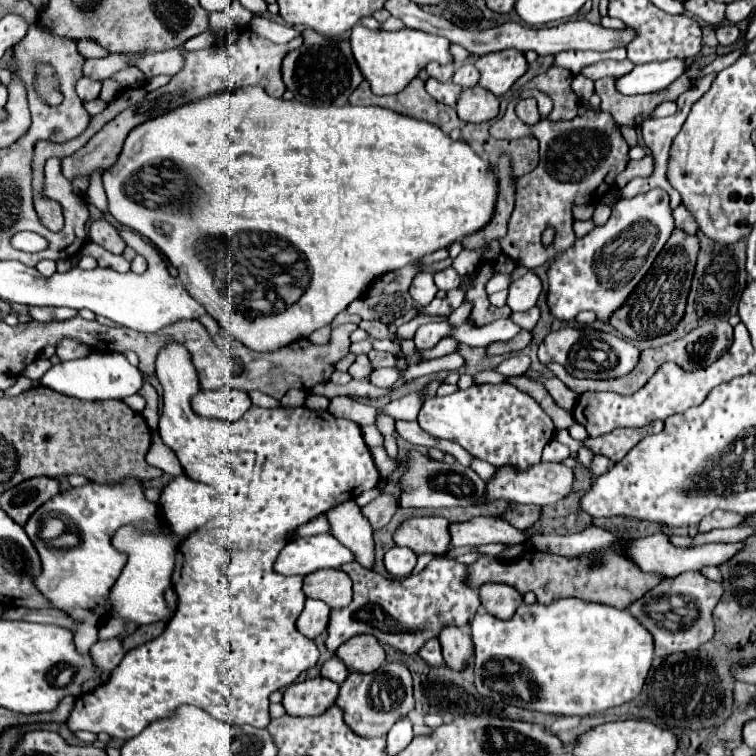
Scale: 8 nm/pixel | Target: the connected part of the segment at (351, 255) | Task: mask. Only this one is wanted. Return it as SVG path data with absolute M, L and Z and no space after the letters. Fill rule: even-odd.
M259 86L213 94L201 102L185 104L133 128L125 140L119 160L105 170L103 186L111 216L137 230L167 256L167 260L179 270L185 290L205 308L205 312L209 312L209 316L219 322L225 338L233 338L237 342L241 340L247 348L257 352L273 352L289 342L309 338L311 332L329 326L339 312L343 312L353 300L361 298L371 282L381 274L399 270L439 248L449 248L463 236L479 232L493 218L499 192L495 168L489 166L489 160L477 156L467 142L451 140L429 122L407 118L377 106L305 106L297 100L289 102L283 98L271 98ZM293 290L301 292L301 296L291 298L295 296ZM269 292L275 294L271 300Z

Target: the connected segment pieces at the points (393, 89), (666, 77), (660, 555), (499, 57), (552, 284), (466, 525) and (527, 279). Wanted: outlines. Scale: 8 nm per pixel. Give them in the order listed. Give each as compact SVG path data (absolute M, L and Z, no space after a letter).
M357 24L357 26L353 26L353 32L351 32L353 56L359 64L365 80L371 84L373 94L377 94L377 96L401 92L419 74L419 70L423 70L429 62L451 64L453 56L449 52L449 46L451 46L451 42L443 36L425 34L421 30L411 30L411 28L385 32L385 30L369 30L369 28Z
M671 58L663 62L651 62L635 66L633 72L617 78L617 88L621 94L653 94L665 90L685 74L687 64L683 58Z
M651 534L639 540L629 540L627 544L627 556L637 562L637 566L643 572L659 572L665 574L669 578L675 578L677 574L689 572L689 570L703 570L705 566L723 566L725 562L729 562L737 552L741 552L745 548L745 544L735 542L735 544L701 544L701 546L693 546L693 548L677 548L669 542L669 536L665 534Z
M501 50L479 56L475 66L481 72L479 84L495 96L503 96L525 74L527 60L519 50Z
M639 194L629 200L619 200L613 206L613 214L607 220L607 224L597 226L583 238L577 238L569 250L563 250L557 254L557 258L551 262L547 270L547 280L549 280L549 292L547 292L547 306L553 318L569 322L573 320L579 312L589 310L595 312L597 320L609 322L611 314L619 310L621 304L625 304L625 298L635 290L637 282L649 272L651 264L655 262L657 254L663 250L665 242L669 240L675 224L671 216L671 206L667 206L669 198L667 194Z
M473 518L467 522L455 522L449 526L451 546L481 546L491 542L521 544L529 540L529 534L513 528L501 518Z
M527 272L523 278L511 282L507 306L513 312L527 312L529 308L535 306L539 294L541 294L541 280L533 272Z

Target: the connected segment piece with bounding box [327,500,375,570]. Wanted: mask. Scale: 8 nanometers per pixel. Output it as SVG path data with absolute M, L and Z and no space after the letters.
M347 500L331 508L327 512L327 518L331 524L331 534L353 552L355 562L359 562L363 568L373 570L375 566L373 530L369 522L361 516L359 506L353 500Z

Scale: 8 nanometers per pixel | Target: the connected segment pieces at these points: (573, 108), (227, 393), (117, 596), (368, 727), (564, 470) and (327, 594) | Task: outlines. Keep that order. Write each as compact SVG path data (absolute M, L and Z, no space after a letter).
M549 68L541 76L537 76L537 80L539 80L539 90L553 96L555 106L551 112L551 120L571 120L579 114L579 98L571 88L573 74L569 70Z
M201 390L191 398L191 408L195 414L205 418L219 418L219 420L239 420L249 408L251 400L249 394L243 390Z
M123 526L113 536L113 546L125 552L129 556L129 562L111 590L111 602L113 602L111 616L119 616L127 622L137 622L137 624L167 622L171 618L171 610L165 604L163 592L171 586L171 572L175 564L173 540L163 534L149 536L137 532L133 526Z
M387 662L371 674L351 672L347 680L341 684L341 692L335 704L345 710L347 726L351 730L357 730L359 736L365 736L365 738L383 736L397 722L397 718L409 714L415 706L411 672L401 662Z
M541 462L525 472L517 472L511 466L503 466L501 470L497 468L497 474L493 480L487 482L487 498L503 498L503 500L511 500L517 504L537 504L537 506L547 506L547 504L555 504L559 500L563 500L565 496L571 494L571 486L573 486L573 470L563 466L563 464L547 464Z
M317 570L303 578L303 592L309 598L327 602L331 608L343 608L351 602L351 578L339 570Z

